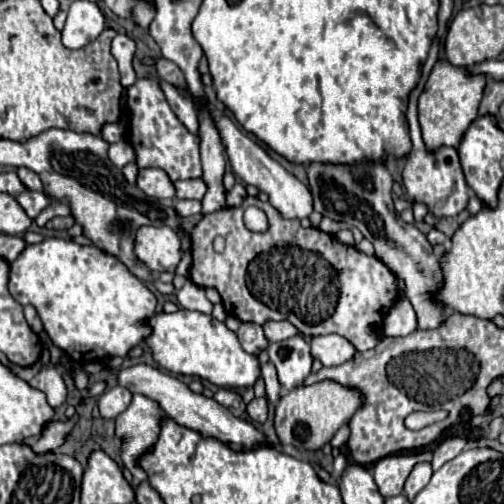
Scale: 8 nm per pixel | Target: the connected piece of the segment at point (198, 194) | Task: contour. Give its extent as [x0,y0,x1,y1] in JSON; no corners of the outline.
[174,179,206,199]

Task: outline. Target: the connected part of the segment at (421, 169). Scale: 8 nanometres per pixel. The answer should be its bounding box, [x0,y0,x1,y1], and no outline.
[402,40,470,217]

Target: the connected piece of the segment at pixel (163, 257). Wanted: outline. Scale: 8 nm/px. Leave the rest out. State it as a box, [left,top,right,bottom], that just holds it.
[136,227,182,273]

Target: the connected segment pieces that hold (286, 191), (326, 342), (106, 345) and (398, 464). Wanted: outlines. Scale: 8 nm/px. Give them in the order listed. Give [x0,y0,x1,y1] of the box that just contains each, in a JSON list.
[[208,105,312,219],[312,335,356,367],[8,237,156,365],[372,451,432,497]]

